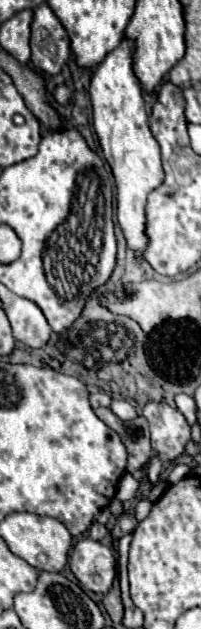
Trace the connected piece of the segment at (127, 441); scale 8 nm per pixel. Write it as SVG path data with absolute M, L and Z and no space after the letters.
M96 409L96 415L110 427L114 429L126 451L128 451L128 473L134 473L136 469L144 469L152 457L152 449L150 449L150 431L148 425L142 417L136 417L134 421L122 421L118 419L110 409Z

